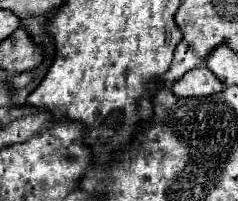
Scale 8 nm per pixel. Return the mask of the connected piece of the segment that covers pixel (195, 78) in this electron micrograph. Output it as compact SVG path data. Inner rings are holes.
M194 68L172 84L172 92L182 98L212 96L222 90L222 82L208 68Z

